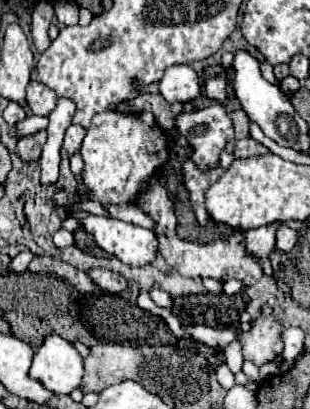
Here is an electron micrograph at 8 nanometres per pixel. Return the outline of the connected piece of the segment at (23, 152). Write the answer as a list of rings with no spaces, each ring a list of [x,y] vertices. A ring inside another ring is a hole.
[[[40,131],[28,139],[20,139],[18,145],[16,145],[16,155],[22,159],[22,161],[38,161],[40,159],[40,153],[42,153],[42,147],[44,147],[44,141],[46,141],[46,133]]]

